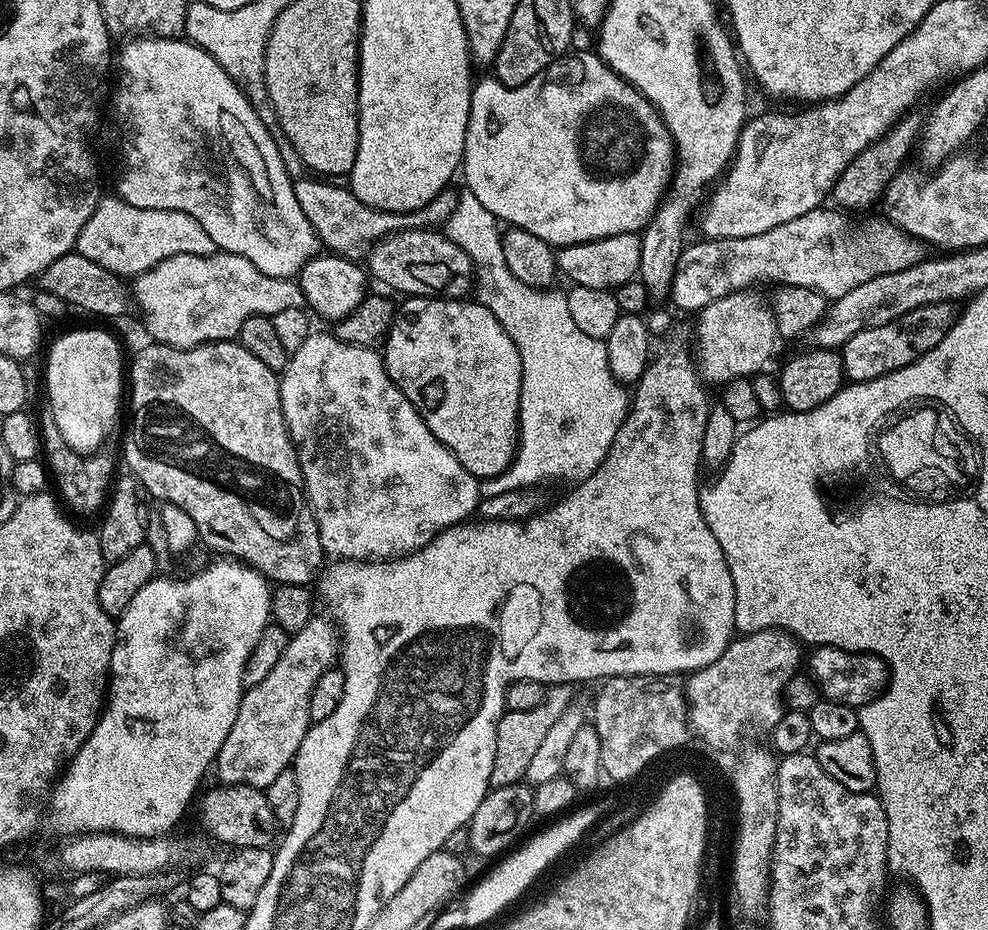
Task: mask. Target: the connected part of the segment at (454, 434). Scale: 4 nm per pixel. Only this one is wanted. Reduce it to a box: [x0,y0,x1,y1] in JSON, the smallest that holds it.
[382,296,522,478]

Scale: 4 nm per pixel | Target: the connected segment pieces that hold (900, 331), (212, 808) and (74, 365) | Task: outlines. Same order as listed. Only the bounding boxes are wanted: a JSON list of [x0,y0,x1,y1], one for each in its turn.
[[839,303,958,384],[200,784,278,849],[42,328,126,454]]

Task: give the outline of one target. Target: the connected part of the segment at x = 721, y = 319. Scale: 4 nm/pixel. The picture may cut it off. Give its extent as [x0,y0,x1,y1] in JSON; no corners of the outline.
[694,290,778,386]

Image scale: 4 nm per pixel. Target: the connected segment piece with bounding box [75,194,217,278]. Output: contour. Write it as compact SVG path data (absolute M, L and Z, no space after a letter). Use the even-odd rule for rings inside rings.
M111 195L100 199L86 226L82 226L75 251L80 252L82 258L90 258L90 262L98 262L98 266L106 266L106 270L116 276L135 278L158 266L158 262L174 258L174 254L192 254L192 248L188 248L188 236L200 236L200 240L204 240L200 256L212 255L208 248L217 251L216 244L208 244L210 234L206 234L190 214L178 210L146 210L142 206L130 206L130 202L121 200L119 195ZM168 224L172 224L172 228L168 228ZM168 236L172 236L172 240L168 240Z

